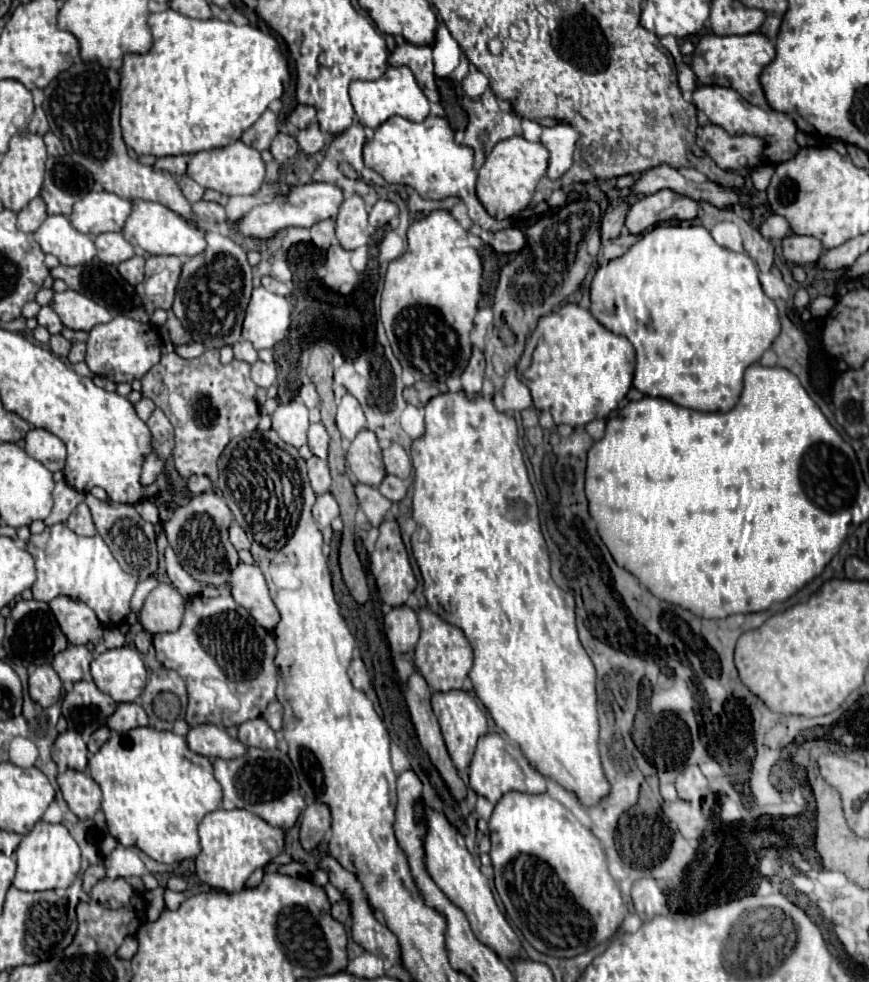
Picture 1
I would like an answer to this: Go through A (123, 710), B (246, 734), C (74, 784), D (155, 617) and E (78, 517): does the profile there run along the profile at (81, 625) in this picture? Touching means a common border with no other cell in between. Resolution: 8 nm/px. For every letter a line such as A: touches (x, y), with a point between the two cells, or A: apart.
A: apart
B: apart
C: apart
D: apart
E: apart

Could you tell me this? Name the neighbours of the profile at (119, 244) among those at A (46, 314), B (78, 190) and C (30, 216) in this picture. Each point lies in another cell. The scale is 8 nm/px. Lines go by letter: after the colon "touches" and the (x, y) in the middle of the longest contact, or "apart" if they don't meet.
A: apart
B: apart
C: apart

